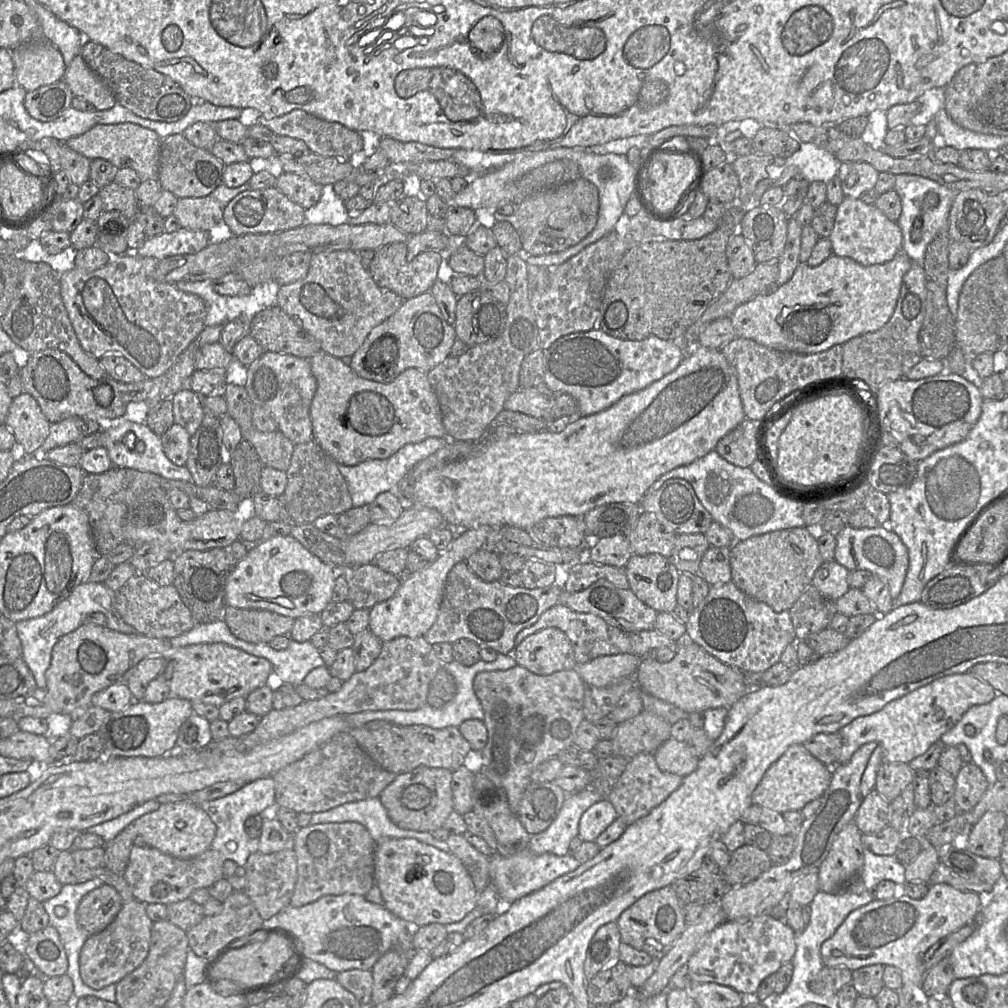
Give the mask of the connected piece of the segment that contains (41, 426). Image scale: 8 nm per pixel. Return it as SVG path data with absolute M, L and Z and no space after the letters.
M22 393L13 398L5 426L14 434L21 454L38 454L50 432L51 423L30 394Z

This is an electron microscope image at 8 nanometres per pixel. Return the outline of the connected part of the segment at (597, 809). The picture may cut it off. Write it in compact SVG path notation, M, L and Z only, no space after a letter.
M602 800L588 808L581 816L578 837L583 842L594 842L617 818L613 805L608 800Z

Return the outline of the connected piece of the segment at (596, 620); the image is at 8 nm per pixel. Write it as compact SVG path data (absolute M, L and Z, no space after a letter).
M563 604L547 609L534 624L522 629L515 638L516 645L528 636L548 627L558 628L566 634L573 646L576 664L587 663L599 656L632 653L630 637L626 631L608 624L597 615L577 612Z

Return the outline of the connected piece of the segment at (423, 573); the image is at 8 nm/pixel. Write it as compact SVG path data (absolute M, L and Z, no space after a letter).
M482 525L473 529L456 530L456 536L449 547L424 569L406 572L395 594L369 609L368 629L382 642L396 637L416 638L423 636L435 622L448 573L454 565L465 560L486 546L488 535L495 528Z

